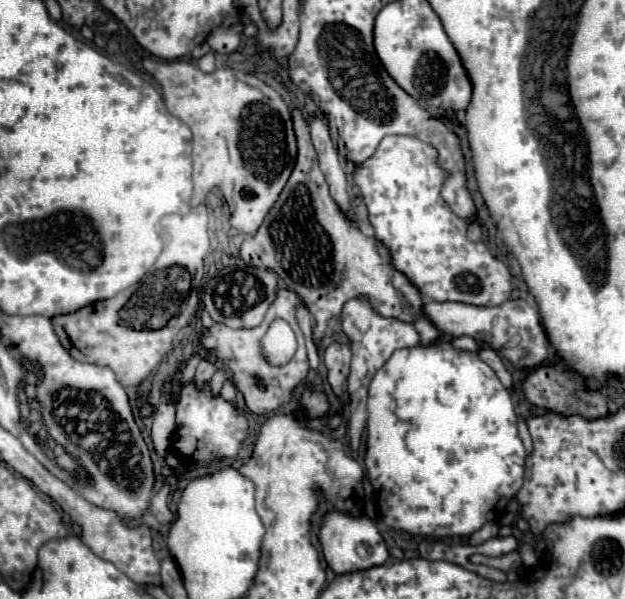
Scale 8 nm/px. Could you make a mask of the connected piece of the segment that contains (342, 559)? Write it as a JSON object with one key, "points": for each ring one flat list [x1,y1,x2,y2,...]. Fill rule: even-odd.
{"points":[[328,513,324,517,324,525,320,529,320,543,324,547,324,559,334,573,350,573,360,569,370,569,376,565,384,565,388,559,388,549,384,545,382,535,378,533,374,521,366,515,350,517,344,513]]}

